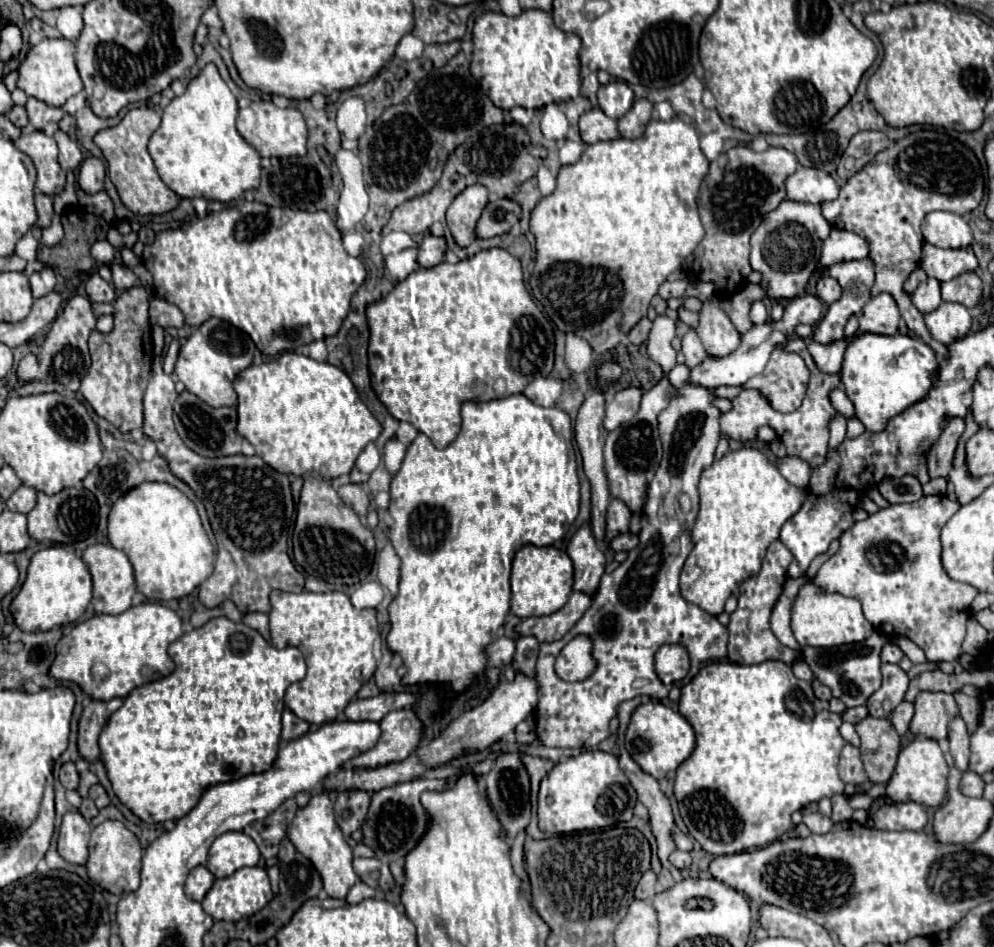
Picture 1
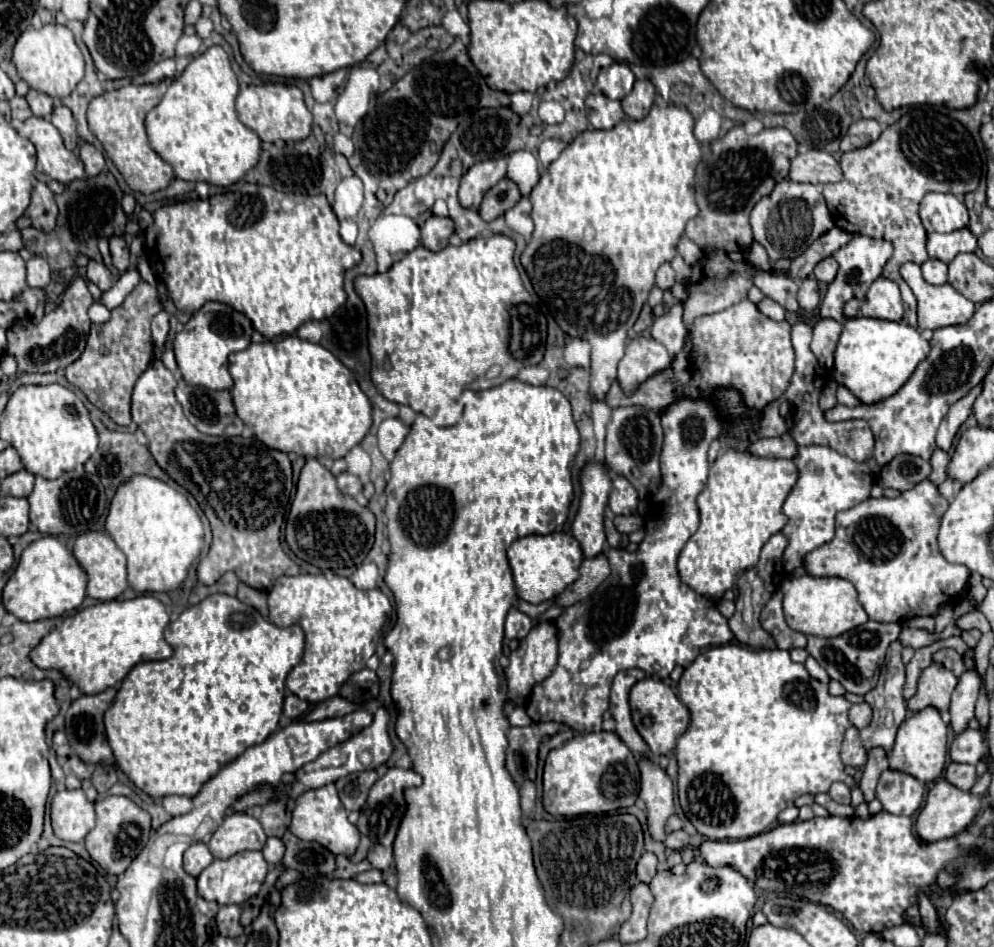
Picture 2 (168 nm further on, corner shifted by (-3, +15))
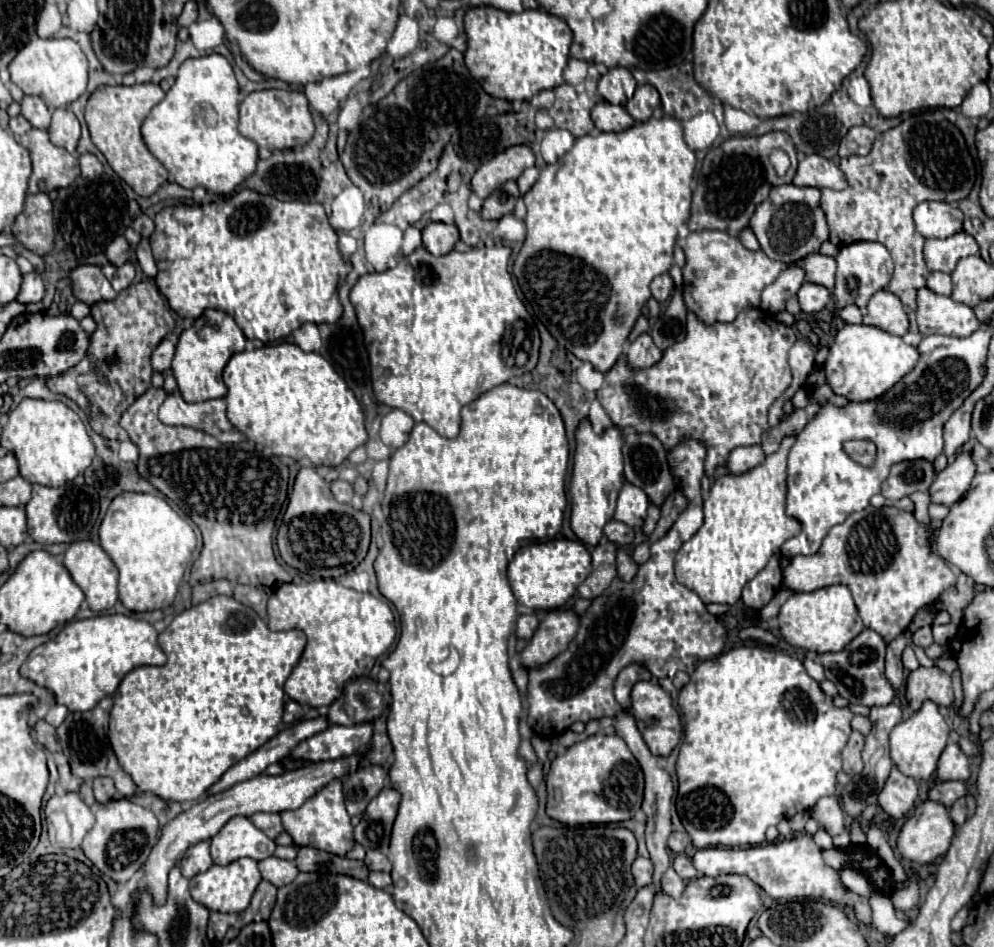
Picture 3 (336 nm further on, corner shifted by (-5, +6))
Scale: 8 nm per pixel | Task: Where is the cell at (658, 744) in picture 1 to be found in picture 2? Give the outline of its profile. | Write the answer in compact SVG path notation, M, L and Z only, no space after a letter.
M652 677L642 679L632 687L630 709L632 709L634 725L636 725L638 733L642 735L642 739L646 741L646 745L650 747L654 757L666 755L670 749L674 749L678 737L690 725L690 711L686 709L686 705L674 695L674 691L668 685L664 685L658 679L652 679Z

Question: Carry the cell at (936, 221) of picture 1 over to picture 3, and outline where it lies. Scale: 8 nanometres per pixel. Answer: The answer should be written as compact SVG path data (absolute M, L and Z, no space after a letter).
M920 202L914 208L916 230L924 238L948 238L962 230L964 214L948 202Z

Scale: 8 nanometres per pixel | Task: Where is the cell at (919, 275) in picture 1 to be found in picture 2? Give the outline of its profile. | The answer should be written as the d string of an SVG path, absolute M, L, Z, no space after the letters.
M904 263L900 267L902 279L910 285L918 299L918 327L920 329L940 329L948 325L960 325L968 321L976 309L960 291L950 283L934 287L924 281L921 266Z

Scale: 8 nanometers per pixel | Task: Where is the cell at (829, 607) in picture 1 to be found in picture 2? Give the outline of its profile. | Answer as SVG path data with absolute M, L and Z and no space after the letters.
M788 575L780 587L784 595L784 615L786 623L804 633L804 635L818 635L818 637L838 637L848 629L854 629L868 621L866 611L858 603L856 587L840 577L812 577L802 575L794 577Z

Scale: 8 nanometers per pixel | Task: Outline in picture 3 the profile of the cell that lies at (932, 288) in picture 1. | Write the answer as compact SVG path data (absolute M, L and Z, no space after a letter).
M932 272L928 276L928 288L934 290L936 294L946 294L950 296L952 292L952 280L950 280L950 274L944 274L944 272Z

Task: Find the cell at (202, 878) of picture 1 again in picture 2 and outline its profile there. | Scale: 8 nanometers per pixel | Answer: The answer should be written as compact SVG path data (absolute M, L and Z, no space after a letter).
M204 843L190 845L188 851L184 853L184 869L192 877L198 877L212 861L214 861L214 857L212 857L212 853L208 851L208 847Z

